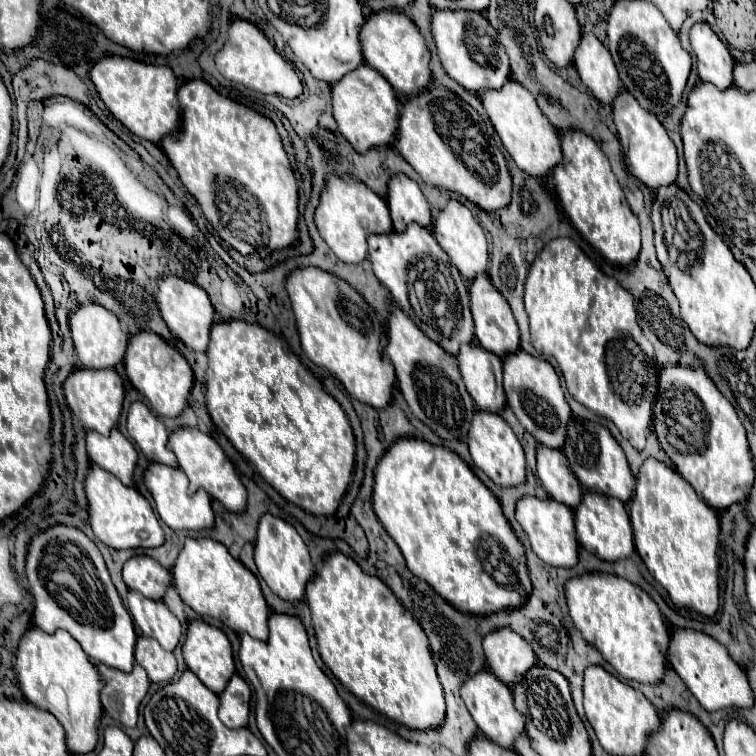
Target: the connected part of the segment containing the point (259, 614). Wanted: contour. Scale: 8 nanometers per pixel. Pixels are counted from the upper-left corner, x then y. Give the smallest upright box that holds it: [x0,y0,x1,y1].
[171,538,269,640]

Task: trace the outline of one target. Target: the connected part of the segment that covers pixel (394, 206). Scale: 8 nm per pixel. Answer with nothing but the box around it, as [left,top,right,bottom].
[387,174,431,232]

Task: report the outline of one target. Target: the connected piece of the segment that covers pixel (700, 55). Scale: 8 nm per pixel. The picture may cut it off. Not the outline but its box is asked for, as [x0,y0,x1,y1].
[689,22,733,90]

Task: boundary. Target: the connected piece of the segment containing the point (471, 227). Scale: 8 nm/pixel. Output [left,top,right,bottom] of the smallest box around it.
[431,198,489,280]

